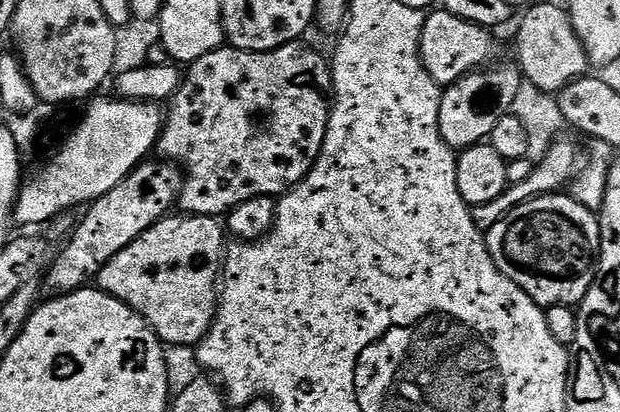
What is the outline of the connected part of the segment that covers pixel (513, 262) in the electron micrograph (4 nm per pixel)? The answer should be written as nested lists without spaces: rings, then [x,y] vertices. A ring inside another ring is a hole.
[[[570,194],[536,196],[517,205],[487,231],[485,239],[497,270],[517,282],[544,310],[562,304],[578,306],[583,301],[595,281],[603,241],[599,216]]]

